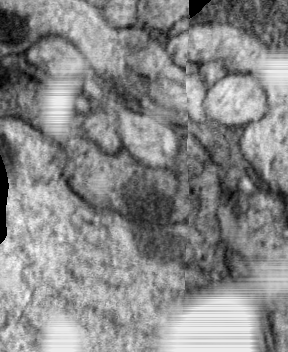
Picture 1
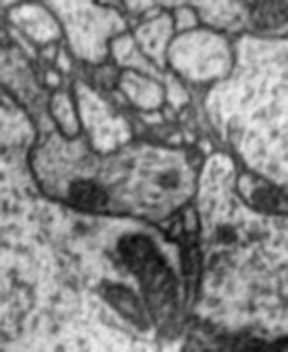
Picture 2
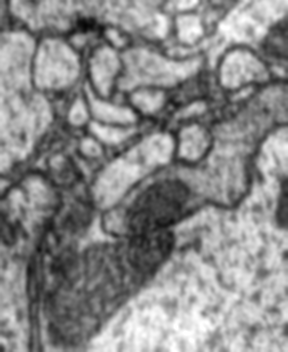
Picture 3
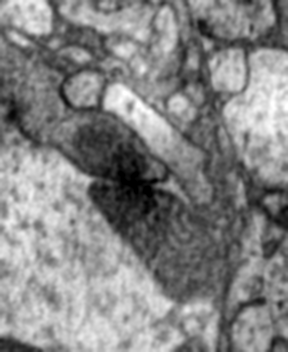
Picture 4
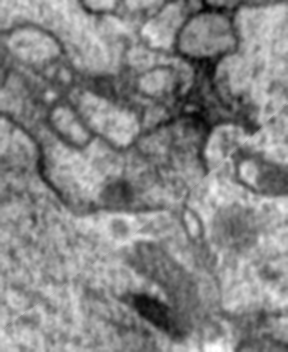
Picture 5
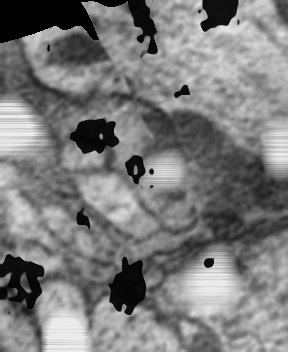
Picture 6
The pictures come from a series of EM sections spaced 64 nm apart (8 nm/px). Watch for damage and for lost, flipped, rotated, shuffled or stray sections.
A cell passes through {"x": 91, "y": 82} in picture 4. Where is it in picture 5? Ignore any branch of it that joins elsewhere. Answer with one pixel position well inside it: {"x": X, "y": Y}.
{"x": 63, "y": 122}

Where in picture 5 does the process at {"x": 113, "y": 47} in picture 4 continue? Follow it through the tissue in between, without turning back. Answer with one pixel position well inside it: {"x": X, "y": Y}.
{"x": 157, "y": 84}

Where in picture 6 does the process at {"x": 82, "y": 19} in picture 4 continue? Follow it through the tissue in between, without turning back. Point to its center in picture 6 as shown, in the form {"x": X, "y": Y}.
{"x": 22, "y": 221}

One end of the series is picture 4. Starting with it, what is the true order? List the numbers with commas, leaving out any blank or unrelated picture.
4, 3, 6, 1, 2, 5

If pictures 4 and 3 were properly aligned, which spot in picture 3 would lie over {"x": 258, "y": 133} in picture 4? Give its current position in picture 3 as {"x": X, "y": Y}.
{"x": 12, "y": 131}

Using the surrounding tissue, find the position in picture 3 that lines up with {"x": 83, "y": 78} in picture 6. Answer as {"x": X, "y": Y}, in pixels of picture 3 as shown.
{"x": 267, "y": 173}

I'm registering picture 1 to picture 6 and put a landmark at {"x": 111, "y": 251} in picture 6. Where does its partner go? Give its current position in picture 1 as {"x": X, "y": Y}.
{"x": 201, "y": 166}

